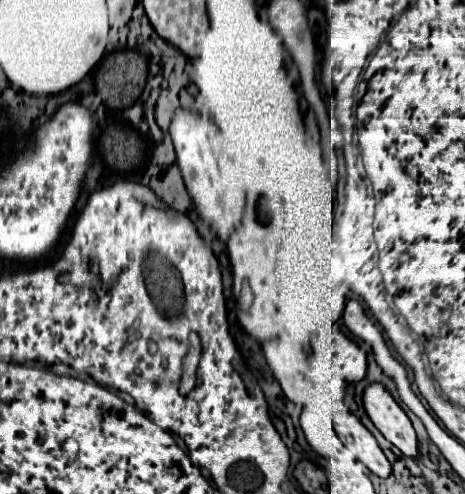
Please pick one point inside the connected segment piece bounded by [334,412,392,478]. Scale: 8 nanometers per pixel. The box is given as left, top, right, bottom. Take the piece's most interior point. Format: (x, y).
(355, 435)

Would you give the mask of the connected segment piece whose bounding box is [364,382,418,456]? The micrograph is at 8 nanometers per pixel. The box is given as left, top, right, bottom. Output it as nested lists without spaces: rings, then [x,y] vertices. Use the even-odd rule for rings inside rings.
[[[382,382],[368,384],[368,388],[364,390],[364,408],[374,426],[384,434],[388,442],[400,448],[406,456],[418,454],[418,442],[412,422]]]

